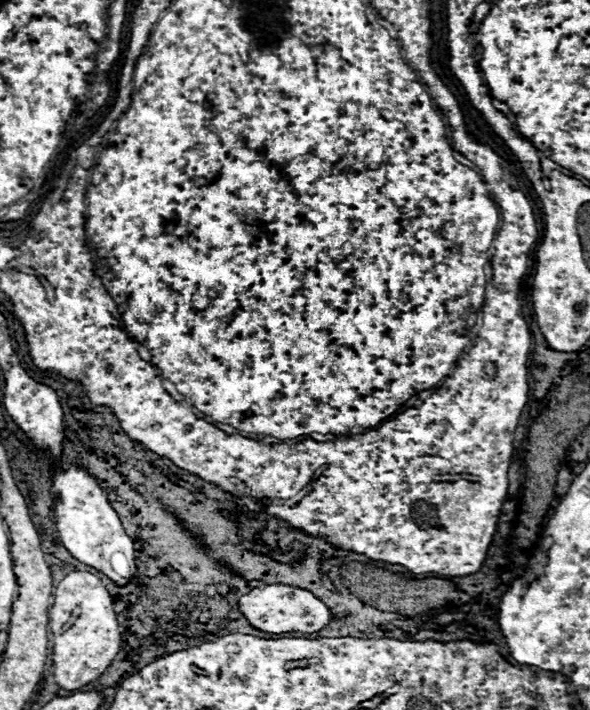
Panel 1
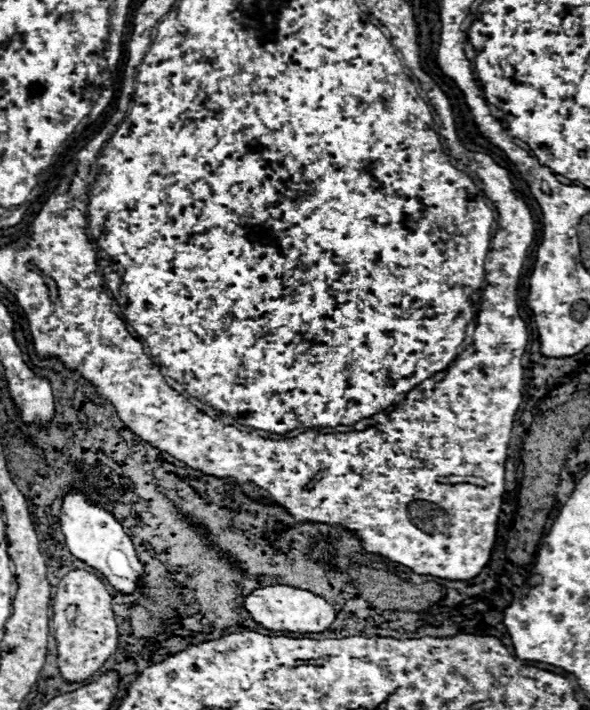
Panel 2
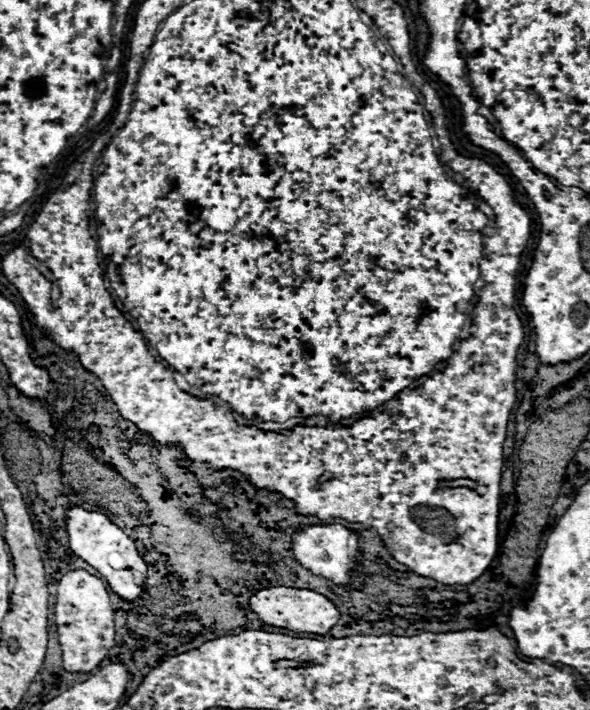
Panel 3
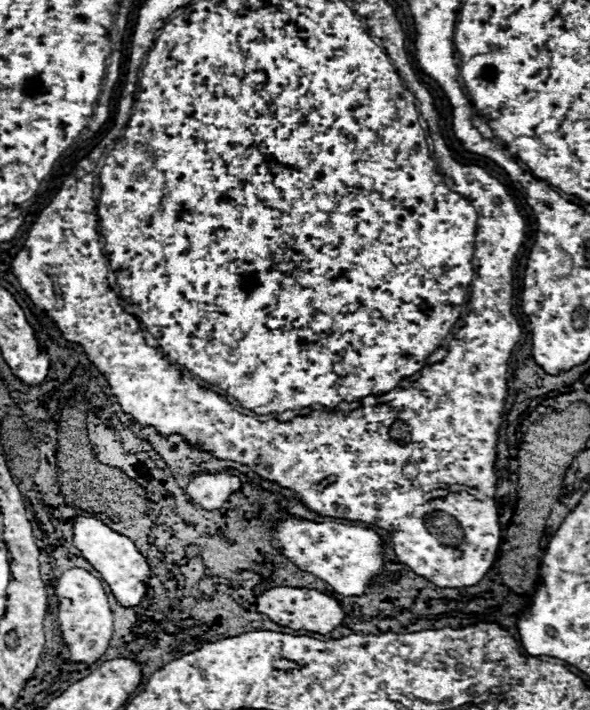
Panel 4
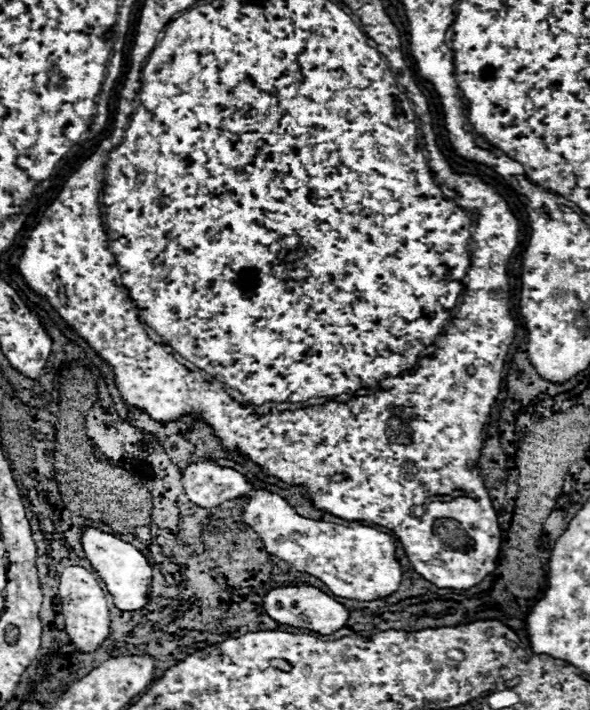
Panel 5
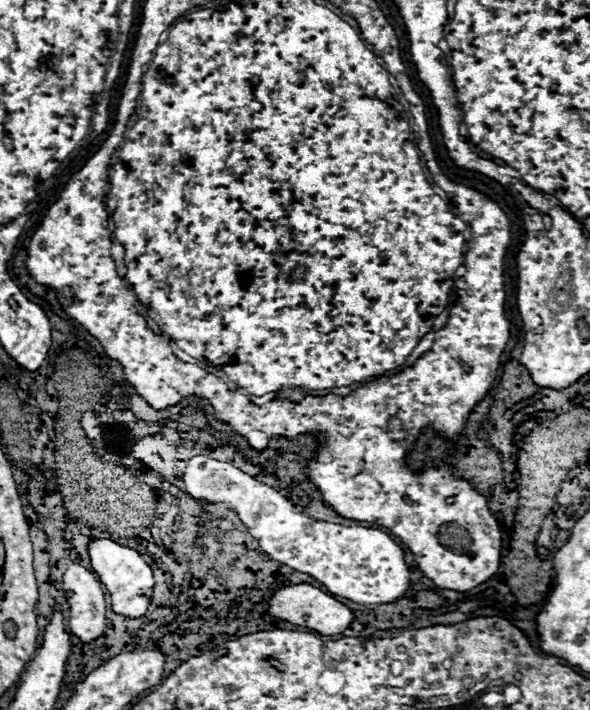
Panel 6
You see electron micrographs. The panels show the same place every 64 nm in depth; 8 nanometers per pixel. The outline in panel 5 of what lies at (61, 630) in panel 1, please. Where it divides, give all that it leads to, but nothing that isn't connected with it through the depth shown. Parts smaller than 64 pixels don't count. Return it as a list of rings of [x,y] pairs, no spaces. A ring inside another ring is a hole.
[[[68,566],[60,576],[58,596],[62,602],[66,634],[68,634],[70,642],[74,644],[74,648],[84,654],[96,652],[110,634],[110,610],[106,604],[104,590],[100,588],[96,576],[82,566]]]

